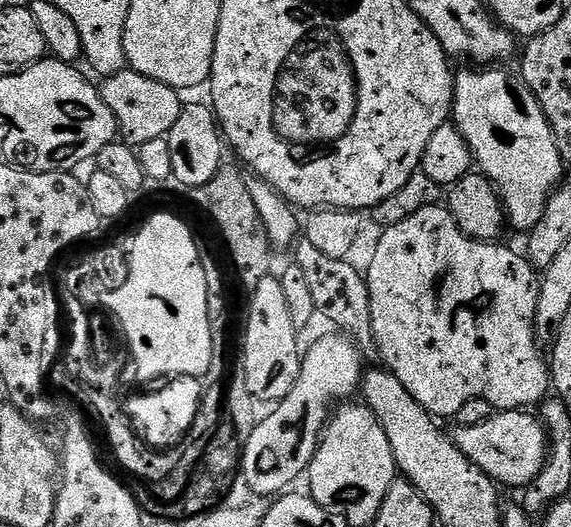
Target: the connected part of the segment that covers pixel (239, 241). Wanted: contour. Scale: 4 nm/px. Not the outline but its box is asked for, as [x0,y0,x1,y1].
[191,167,275,290]

